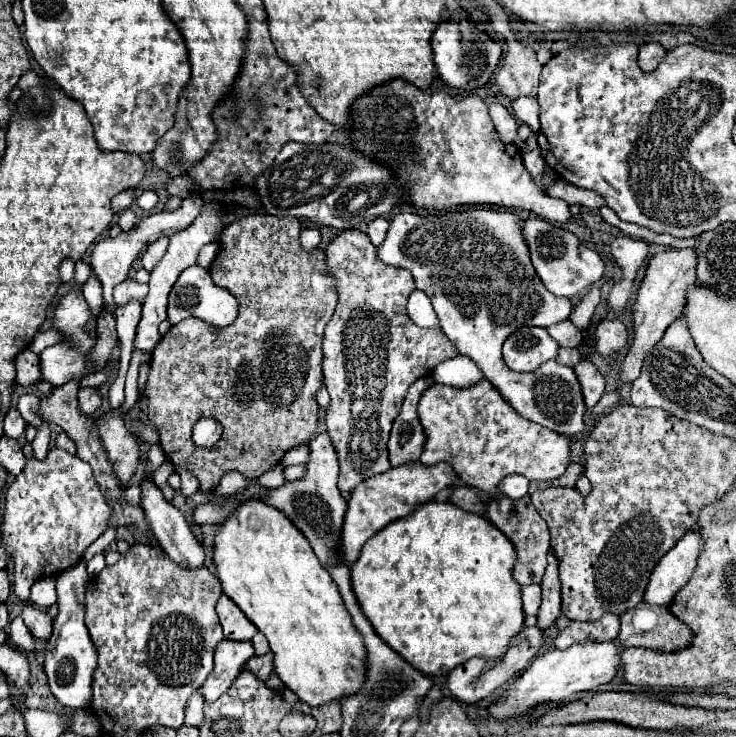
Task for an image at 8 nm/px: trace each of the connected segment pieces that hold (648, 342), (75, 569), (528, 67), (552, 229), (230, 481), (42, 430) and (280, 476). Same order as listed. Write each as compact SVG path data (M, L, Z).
M665 248L663 252L651 256L647 264L645 278L637 290L637 298L633 304L633 344L621 362L619 384L631 384L639 372L649 350L661 340L667 326L681 316L685 304L685 292L697 280L697 250L695 248Z
M79 562L71 568L67 568L65 572L57 574L57 616L53 620L53 634L49 636L47 644L45 644L45 662L43 662L43 670L49 678L49 688L53 692L53 696L67 708L87 708L89 706L89 700L91 700L91 676L93 676L93 670L97 666L97 652L93 648L93 642L89 638L89 632L87 632L87 626L83 622L83 616L85 616L85 610L81 610L81 604L83 604L83 590L87 588L87 580L89 580L89 574L87 574L87 562Z
M513 40L509 42L509 52L497 72L499 90L511 100L521 96L537 96L541 64L537 62L535 50Z
M527 218L527 220L521 220L521 234L527 242L533 268L549 292L571 298L575 294L575 290L589 288L591 284L595 284L603 278L605 264L603 264L601 256L597 252L585 248L573 232L563 230L541 218Z
M227 472L221 478L221 486L217 486L217 492L223 496L231 496L231 494L237 494L245 488L247 488L247 480L239 472Z
M43 422L39 428L37 428L37 436L35 436L35 440L31 442L31 446L33 446L33 452L35 452L35 458L39 458L39 460L43 460L45 456L47 456L47 452L49 452L49 424L47 422Z
M273 468L273 470L265 472L265 474L257 480L257 484L265 486L265 488L279 488L279 486L283 486L283 484L287 482L283 470L285 470L285 468Z

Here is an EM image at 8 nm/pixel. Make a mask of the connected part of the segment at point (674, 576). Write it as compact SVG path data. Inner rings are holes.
M687 532L653 570L653 576L649 578L649 588L645 592L645 602L657 606L669 604L675 594L691 580L697 568L697 560L703 552L703 544L705 540L699 532Z

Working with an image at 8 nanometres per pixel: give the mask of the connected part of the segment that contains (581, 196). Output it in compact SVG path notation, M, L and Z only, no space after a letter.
M561 178L555 182L555 186L551 186L547 190L547 194L553 196L553 198L561 198L567 204L597 204L597 208L605 204L605 202L601 202L601 196L597 196L597 192L577 188L577 186L573 186L573 184L569 184Z

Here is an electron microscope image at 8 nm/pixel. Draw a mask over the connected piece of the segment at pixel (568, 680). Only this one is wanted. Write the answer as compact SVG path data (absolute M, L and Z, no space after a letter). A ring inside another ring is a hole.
M585 640L579 644L569 646L567 650L557 650L551 648L537 656L533 664L521 672L521 676L509 686L509 690L497 698L497 702L489 708L491 714L499 720L511 718L517 712L525 712L535 704L545 704L545 702L555 702L563 704L567 702L573 694L585 692L585 690L595 690L607 682L611 682L617 672L621 670L621 656L623 656L623 646L621 642L607 640L607 642L593 642Z

